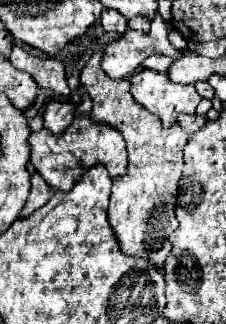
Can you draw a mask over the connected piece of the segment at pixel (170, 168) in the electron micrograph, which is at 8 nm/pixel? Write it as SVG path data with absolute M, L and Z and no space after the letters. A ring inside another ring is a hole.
M99 44L95 48L93 56L81 68L79 82L93 100L91 118L95 122L105 122L117 128L127 142L127 154L129 154L127 174L113 180L111 202L107 212L109 222L125 254L147 258L157 268L161 268L165 258L171 252L169 234L177 230L177 218L175 218L177 200L175 198L179 192L179 180L183 176L183 166L185 166L183 148L189 140L189 132L185 132L179 124L163 128L157 116L153 116L149 110L141 108L133 100L129 92L131 82L127 78L113 80L111 76L105 76L105 70L101 68L103 50L105 50L105 44Z

